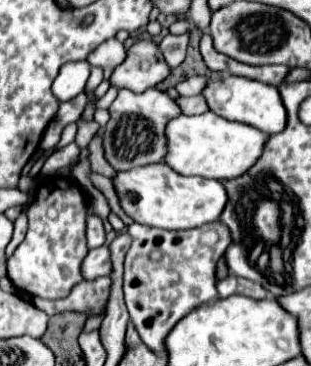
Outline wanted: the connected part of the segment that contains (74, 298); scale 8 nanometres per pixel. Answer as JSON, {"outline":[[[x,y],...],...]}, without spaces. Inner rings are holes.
{"outline":[[[110,276],[96,278],[96,280],[84,280],[78,286],[74,286],[72,292],[64,300],[32,298],[32,304],[44,310],[48,316],[70,310],[70,312],[82,312],[82,314],[88,314],[88,318],[94,318],[106,312],[110,286],[112,286]]]}

